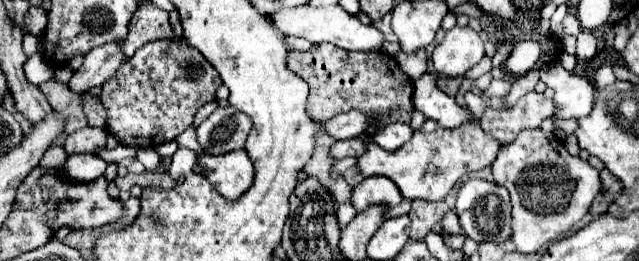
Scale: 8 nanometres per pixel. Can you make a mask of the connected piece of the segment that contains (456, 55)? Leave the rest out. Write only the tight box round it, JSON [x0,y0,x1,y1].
[432,27,484,77]

